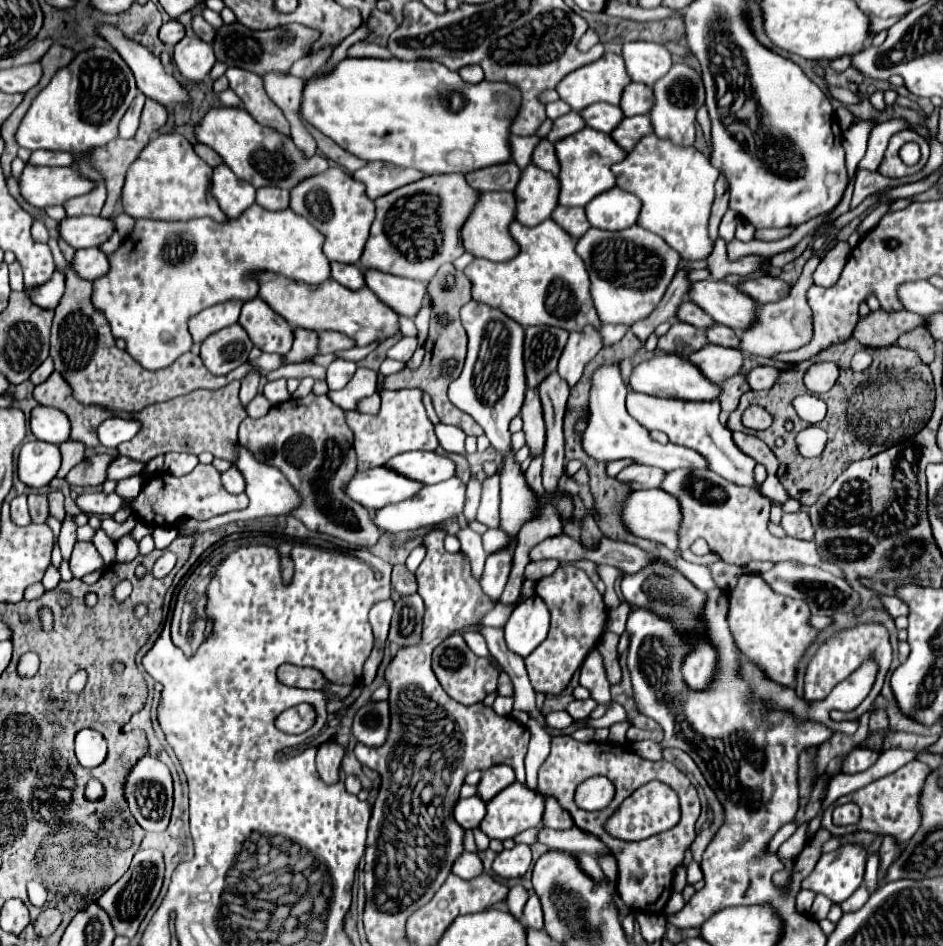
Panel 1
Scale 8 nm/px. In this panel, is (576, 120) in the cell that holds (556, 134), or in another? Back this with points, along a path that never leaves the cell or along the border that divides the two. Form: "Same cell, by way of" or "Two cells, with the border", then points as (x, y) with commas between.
Same cell, by way of (565, 129)

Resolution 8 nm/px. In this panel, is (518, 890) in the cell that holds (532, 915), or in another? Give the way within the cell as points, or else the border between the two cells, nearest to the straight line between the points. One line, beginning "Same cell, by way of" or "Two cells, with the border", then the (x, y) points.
Two cells, with the border (520, 919), (522, 917), (523, 909), (527, 904), (528, 898), (530, 897), (530, 894)

